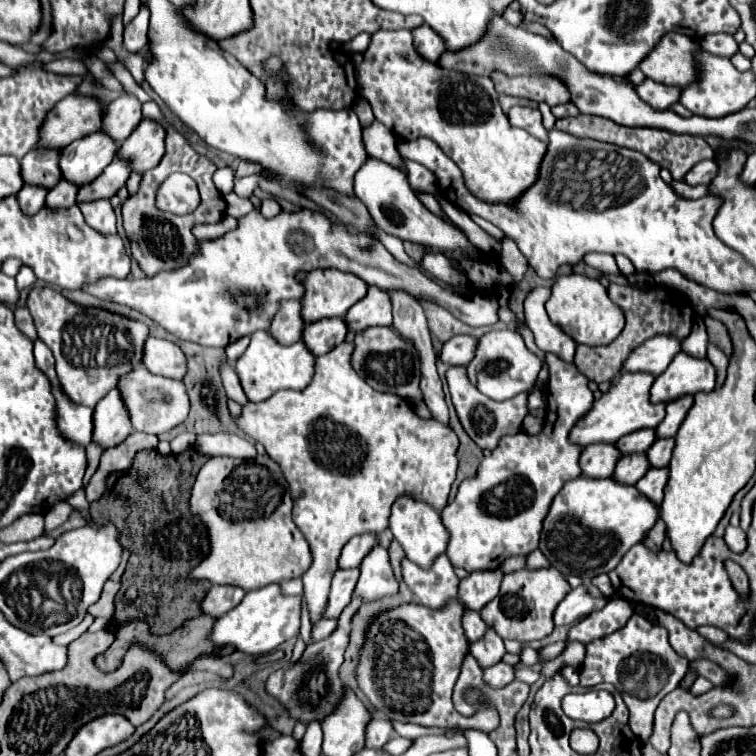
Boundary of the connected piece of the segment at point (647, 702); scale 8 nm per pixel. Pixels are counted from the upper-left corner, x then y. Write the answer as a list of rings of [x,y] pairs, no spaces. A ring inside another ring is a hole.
[[[633,614],[629,622],[625,624],[625,628],[601,640],[593,640],[585,648],[587,648],[587,654],[581,666],[581,674],[579,674],[581,686],[593,688],[603,682],[613,684],[629,708],[631,732],[641,742],[647,742],[653,732],[655,708],[659,706],[665,694],[669,694],[671,690],[679,686],[679,682],[687,674],[689,662],[671,648],[667,640],[667,630],[653,624],[641,614]]]

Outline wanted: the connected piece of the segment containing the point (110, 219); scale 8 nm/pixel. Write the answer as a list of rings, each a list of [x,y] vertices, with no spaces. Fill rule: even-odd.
[[[95,200],[95,202],[85,202],[85,204],[79,204],[83,216],[85,216],[85,222],[101,232],[101,234],[115,234],[115,212],[109,204],[109,200]]]

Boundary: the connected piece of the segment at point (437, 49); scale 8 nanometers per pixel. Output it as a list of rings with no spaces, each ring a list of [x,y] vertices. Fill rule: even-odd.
[[[423,24],[423,26],[419,26],[419,28],[413,30],[413,46],[427,60],[437,60],[445,52],[443,40],[427,24]]]

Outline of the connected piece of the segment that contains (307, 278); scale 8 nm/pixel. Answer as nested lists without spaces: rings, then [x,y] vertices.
[[[335,268],[313,270],[309,274],[301,272],[301,276],[297,278],[301,280],[301,284],[305,284],[305,296],[301,298],[301,318],[305,324],[311,324],[313,320],[323,320],[323,318],[343,318],[345,312],[355,302],[359,302],[367,292],[367,282],[363,282],[361,278],[349,272],[341,272]]]

